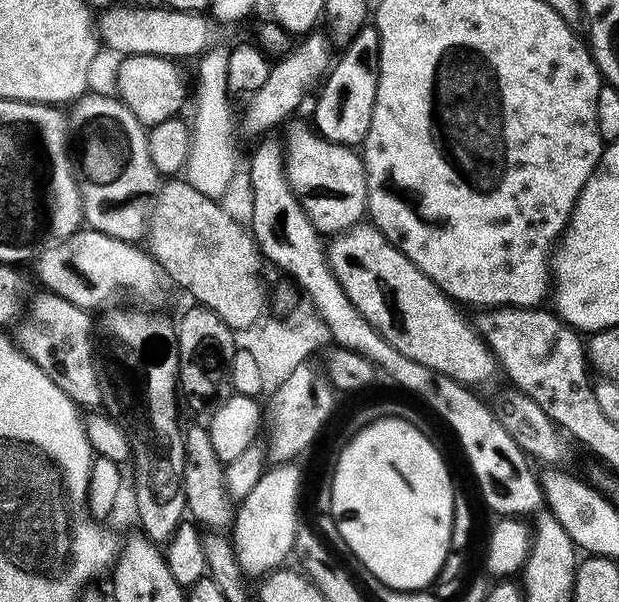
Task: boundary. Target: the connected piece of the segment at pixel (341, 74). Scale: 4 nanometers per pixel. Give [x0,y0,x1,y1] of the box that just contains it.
[312,24,378,147]

